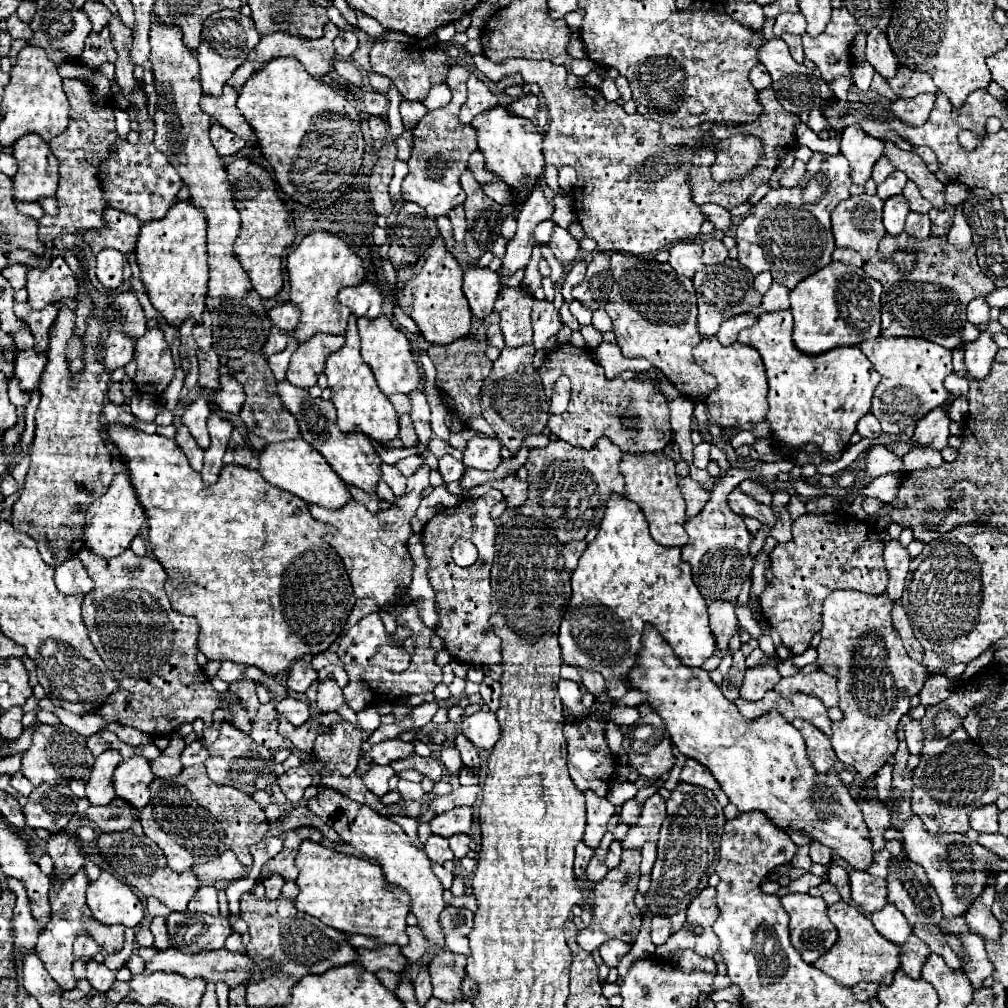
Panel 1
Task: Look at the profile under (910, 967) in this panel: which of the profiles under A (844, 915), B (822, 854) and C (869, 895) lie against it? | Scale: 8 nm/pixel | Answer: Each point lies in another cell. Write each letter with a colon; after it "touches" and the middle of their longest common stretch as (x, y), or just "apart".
A: touches (898, 957)
B: apart
C: apart

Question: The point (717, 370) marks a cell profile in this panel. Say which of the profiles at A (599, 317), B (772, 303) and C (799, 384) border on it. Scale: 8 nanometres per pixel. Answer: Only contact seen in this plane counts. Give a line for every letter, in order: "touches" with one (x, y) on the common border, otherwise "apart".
A: apart
B: apart
C: touches (765, 373)

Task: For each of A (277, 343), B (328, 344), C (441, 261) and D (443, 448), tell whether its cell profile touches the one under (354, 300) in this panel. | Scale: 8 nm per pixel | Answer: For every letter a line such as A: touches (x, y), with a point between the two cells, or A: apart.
A: apart
B: apart
C: apart
D: apart

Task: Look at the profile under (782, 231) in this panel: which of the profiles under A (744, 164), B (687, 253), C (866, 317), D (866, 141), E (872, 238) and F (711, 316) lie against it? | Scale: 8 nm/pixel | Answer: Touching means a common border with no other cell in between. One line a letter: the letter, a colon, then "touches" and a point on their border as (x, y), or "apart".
A: apart
B: apart
C: touches (811, 276)
D: touches (848, 166)
E: touches (830, 220)
F: touches (744, 267)

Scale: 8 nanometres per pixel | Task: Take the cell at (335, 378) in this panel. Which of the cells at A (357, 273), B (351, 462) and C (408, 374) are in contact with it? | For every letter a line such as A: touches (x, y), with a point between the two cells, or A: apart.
A: touches (347, 324)
B: touches (343, 431)
C: touches (367, 363)

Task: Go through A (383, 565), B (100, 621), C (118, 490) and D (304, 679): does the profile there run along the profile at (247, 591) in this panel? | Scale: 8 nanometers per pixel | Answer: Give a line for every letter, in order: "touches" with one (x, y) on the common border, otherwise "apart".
A: touches (342, 562)
B: touches (170, 601)
C: touches (135, 495)
D: touches (295, 660)

